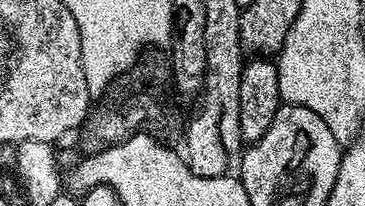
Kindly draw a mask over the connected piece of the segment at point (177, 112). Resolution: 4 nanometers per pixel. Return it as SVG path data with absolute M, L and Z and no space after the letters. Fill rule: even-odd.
M174 34L167 47L153 45L144 49L132 67L116 77L106 88L103 102L92 109L82 125L81 148L84 155L93 155L121 144L138 132L149 132L169 146L182 145L187 136L187 120L182 113L202 95L205 80L199 80L193 92L185 92L177 79L177 38Z

